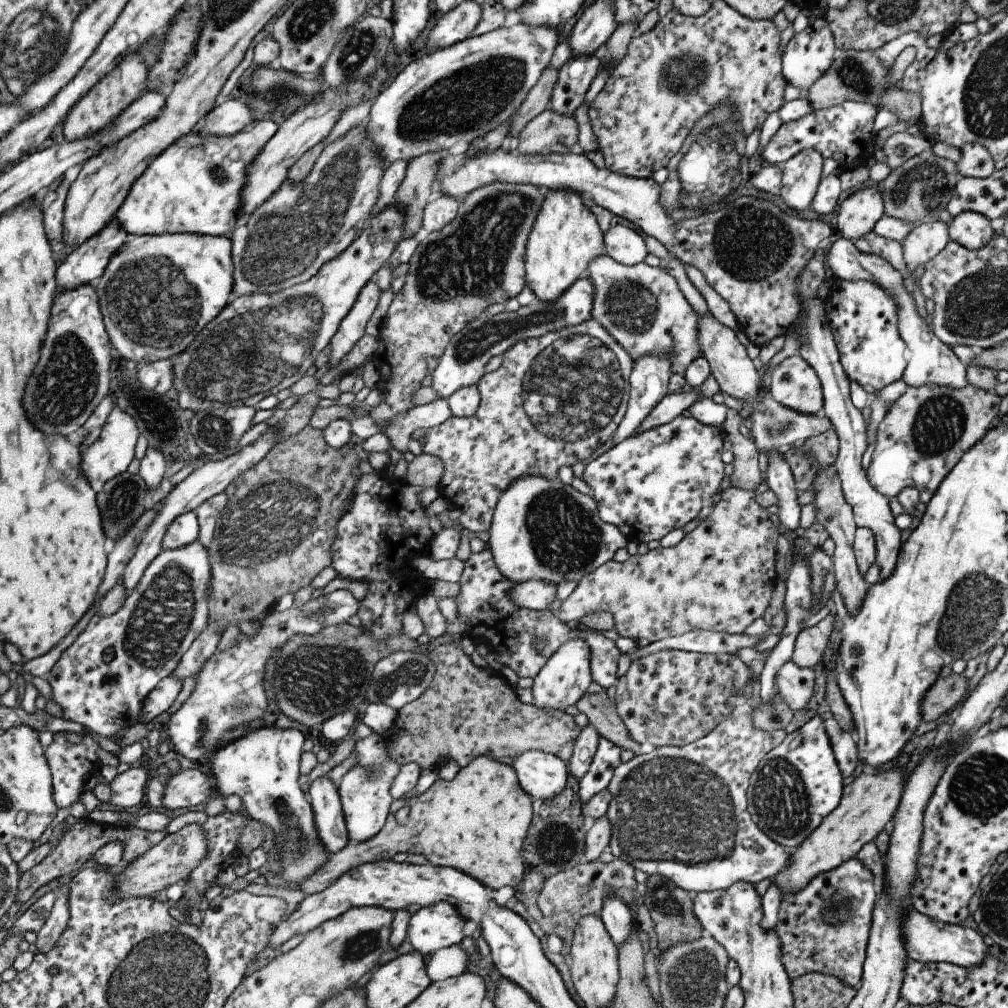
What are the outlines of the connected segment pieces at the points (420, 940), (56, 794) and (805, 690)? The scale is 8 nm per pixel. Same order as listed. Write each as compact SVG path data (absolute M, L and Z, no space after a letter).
M439 901L410 916L405 940L415 951L428 956L440 948L458 945L464 937L461 928L465 922L456 906Z
M55 733L53 741L44 750L44 754L49 754L52 799L57 808L67 808L73 802L77 802L83 781L100 769L95 755L95 750L99 746L92 741L91 737L81 735L81 744L72 744L63 738L63 733Z
M790 660L784 662L775 675L777 692L786 705L794 710L803 710L813 694L813 669L795 666Z

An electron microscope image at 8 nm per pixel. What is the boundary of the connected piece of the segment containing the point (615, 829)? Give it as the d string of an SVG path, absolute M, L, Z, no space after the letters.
M749 702L742 706L736 706L723 722L720 722L713 730L709 731L709 734L683 746L656 746L653 751L634 755L628 762L619 763L619 766L615 767L613 776L606 788L612 797L605 814L611 825L611 838L607 846L607 851L610 851L615 859L630 864L634 869L642 870L647 876L652 874L664 876L672 880L675 886L686 890L690 895L699 891L725 890L737 881L755 884L763 880L763 878L775 878L777 873L788 868L789 863L792 861L792 854L783 851L783 847L779 843L771 840L753 824L748 811L746 798L746 790L749 786L748 780L754 768L757 768L757 763L764 757L764 754L767 754L783 742L786 732L783 729L765 732L755 728L750 719L751 709Z

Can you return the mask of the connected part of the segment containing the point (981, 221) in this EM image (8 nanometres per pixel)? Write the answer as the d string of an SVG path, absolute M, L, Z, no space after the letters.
M963 211L948 224L948 237L969 250L977 250L990 241L994 231L989 219L973 211Z

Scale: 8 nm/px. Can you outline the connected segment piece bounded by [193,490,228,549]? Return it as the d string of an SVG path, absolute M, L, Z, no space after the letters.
M225 490L210 496L194 508L198 522L197 540L207 549L214 535L215 524L221 510L227 504L228 496Z

